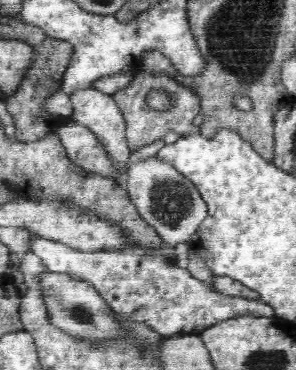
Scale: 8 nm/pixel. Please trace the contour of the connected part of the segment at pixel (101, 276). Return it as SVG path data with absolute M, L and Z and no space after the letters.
M32 233L32 251L42 259L48 272L84 278L92 282L102 299L112 311L125 314L132 321L147 322L163 337L184 334L200 334L215 322L227 321L238 314L254 314L259 317L274 315L273 308L260 300L227 296L215 292L209 283L191 276L183 266L168 263L158 251L147 252L139 247L129 253L83 252L60 242L51 242Z

